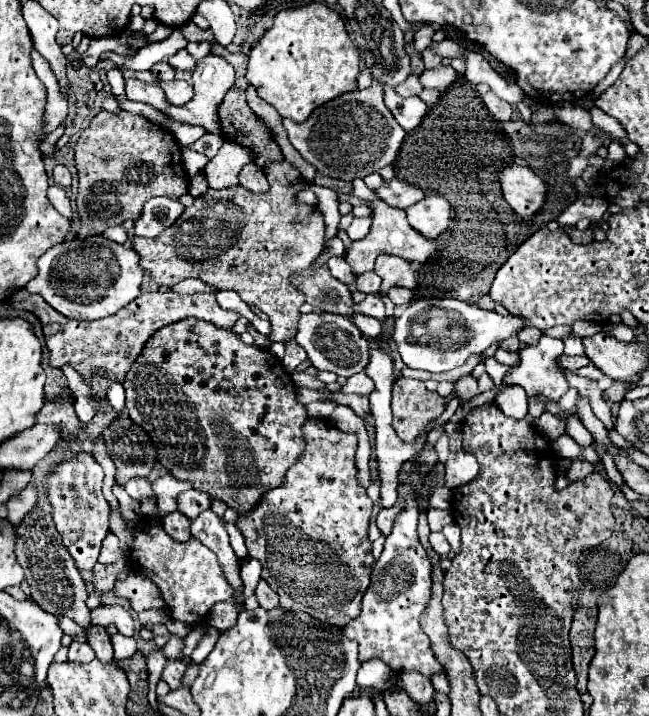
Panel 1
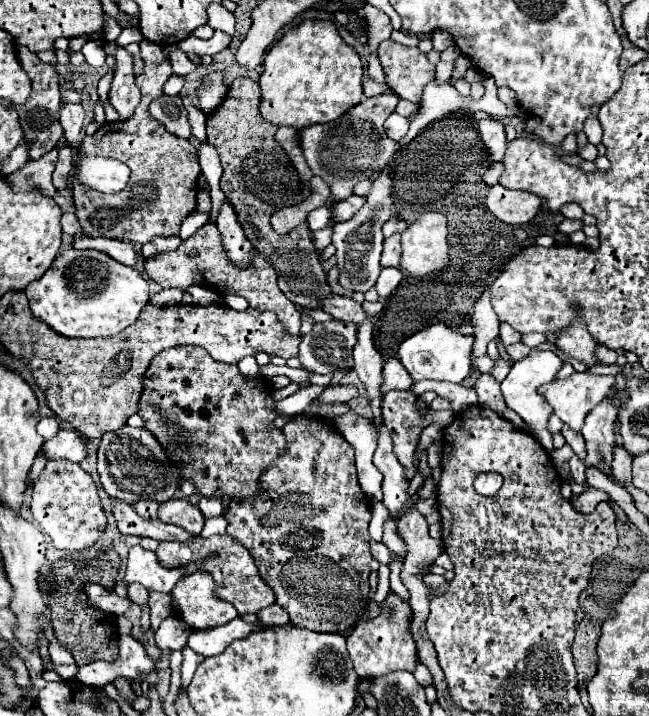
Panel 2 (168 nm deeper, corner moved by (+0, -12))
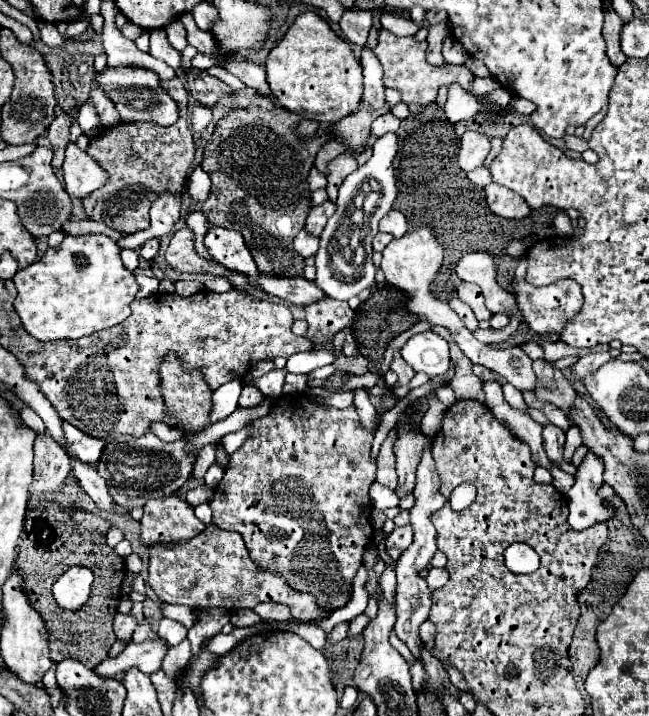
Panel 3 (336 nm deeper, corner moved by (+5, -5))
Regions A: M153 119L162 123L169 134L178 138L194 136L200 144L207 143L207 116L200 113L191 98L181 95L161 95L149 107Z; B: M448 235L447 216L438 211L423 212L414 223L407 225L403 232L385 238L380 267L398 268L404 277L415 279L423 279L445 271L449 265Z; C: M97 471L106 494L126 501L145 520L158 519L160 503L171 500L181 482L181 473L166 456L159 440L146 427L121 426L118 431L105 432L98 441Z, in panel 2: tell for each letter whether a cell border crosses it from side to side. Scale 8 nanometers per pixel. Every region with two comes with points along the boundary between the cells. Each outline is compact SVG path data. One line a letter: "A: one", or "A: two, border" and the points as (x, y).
A: two, border (181, 96), (182, 102), (187, 109), (190, 131), (193, 134)
B: two, border (401, 233), (401, 251), (399, 269)
C: two, border (160, 502), (148, 498), (138, 499), (131, 505)

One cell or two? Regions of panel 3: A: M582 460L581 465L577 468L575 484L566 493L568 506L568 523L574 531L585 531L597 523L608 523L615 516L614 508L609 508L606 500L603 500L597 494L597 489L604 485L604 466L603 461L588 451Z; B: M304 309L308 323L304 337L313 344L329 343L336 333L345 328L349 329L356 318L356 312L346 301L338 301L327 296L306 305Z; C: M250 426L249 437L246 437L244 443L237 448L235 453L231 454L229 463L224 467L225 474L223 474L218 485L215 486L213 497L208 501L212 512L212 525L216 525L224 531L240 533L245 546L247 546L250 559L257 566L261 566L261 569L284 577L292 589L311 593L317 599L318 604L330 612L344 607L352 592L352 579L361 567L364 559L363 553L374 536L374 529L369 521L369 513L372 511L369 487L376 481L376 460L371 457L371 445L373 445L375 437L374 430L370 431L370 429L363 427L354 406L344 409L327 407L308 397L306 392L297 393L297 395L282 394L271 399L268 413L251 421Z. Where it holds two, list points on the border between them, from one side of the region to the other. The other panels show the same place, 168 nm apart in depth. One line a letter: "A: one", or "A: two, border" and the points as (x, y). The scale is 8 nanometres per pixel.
A: one
B: one
C: one

